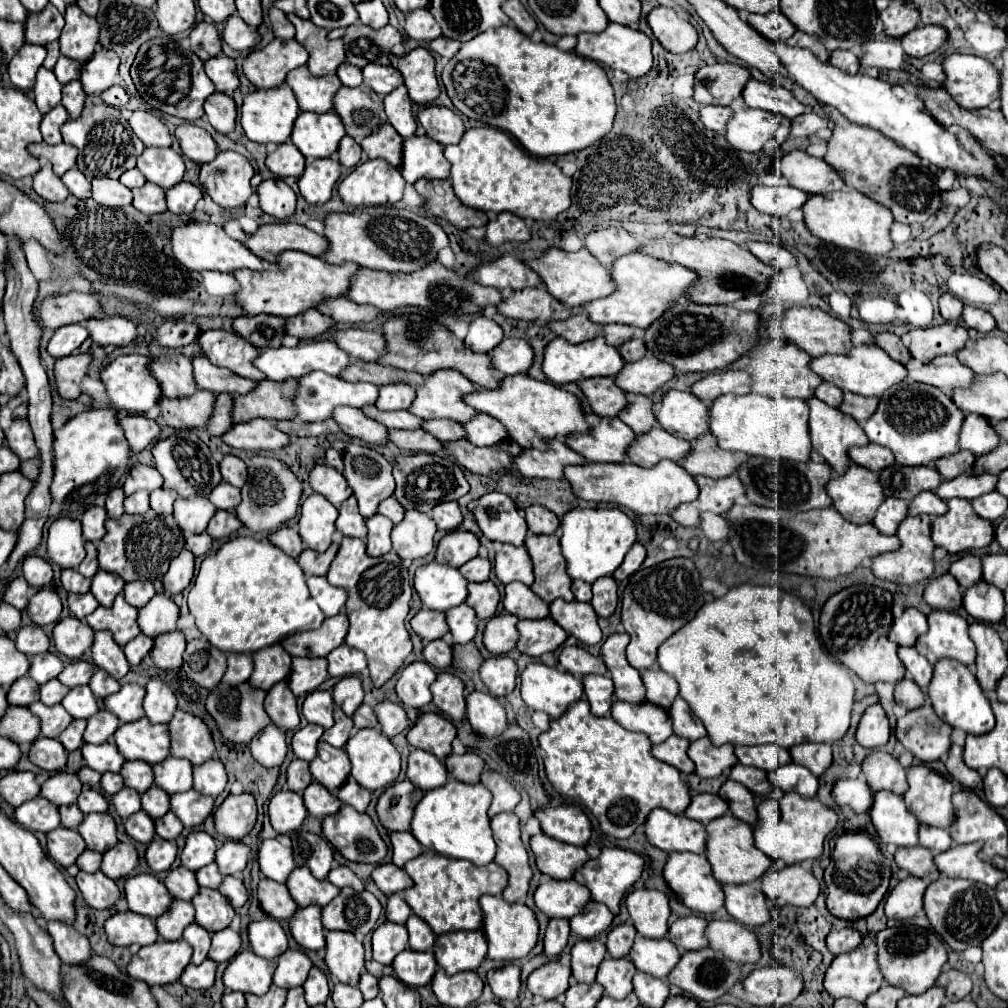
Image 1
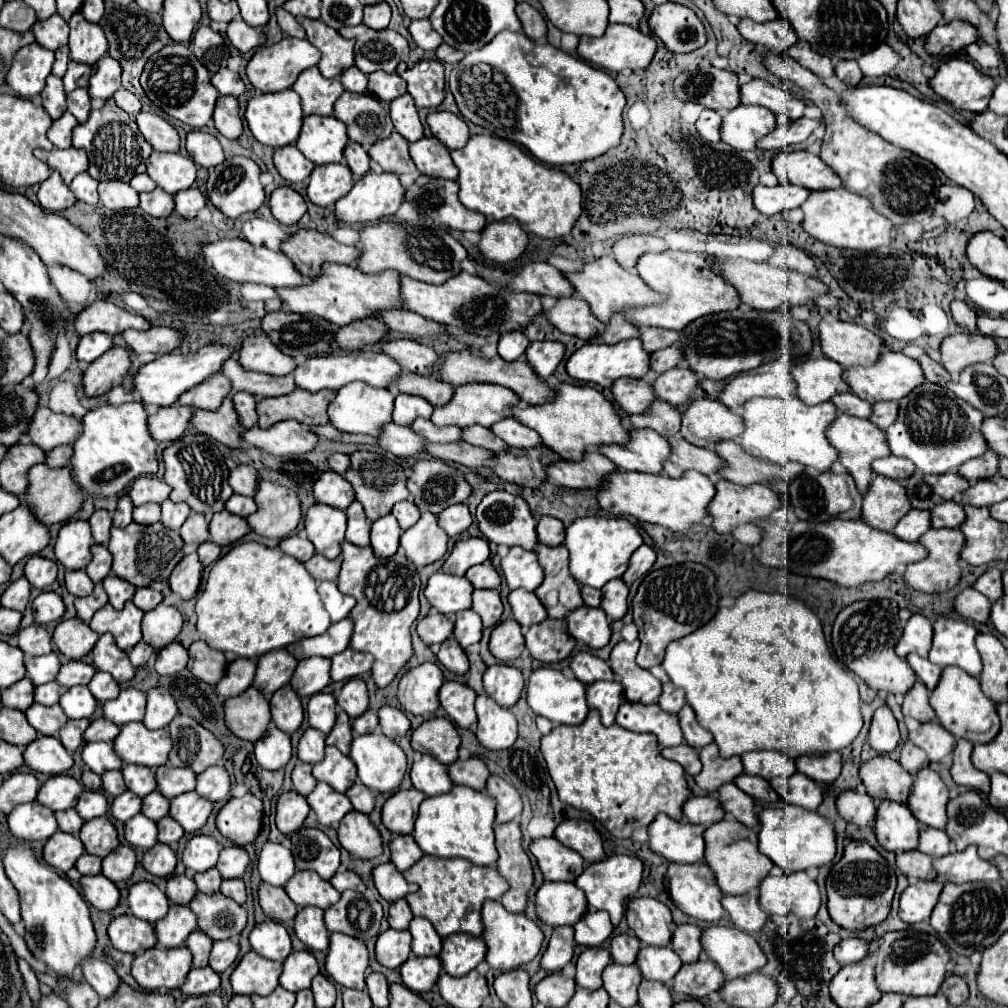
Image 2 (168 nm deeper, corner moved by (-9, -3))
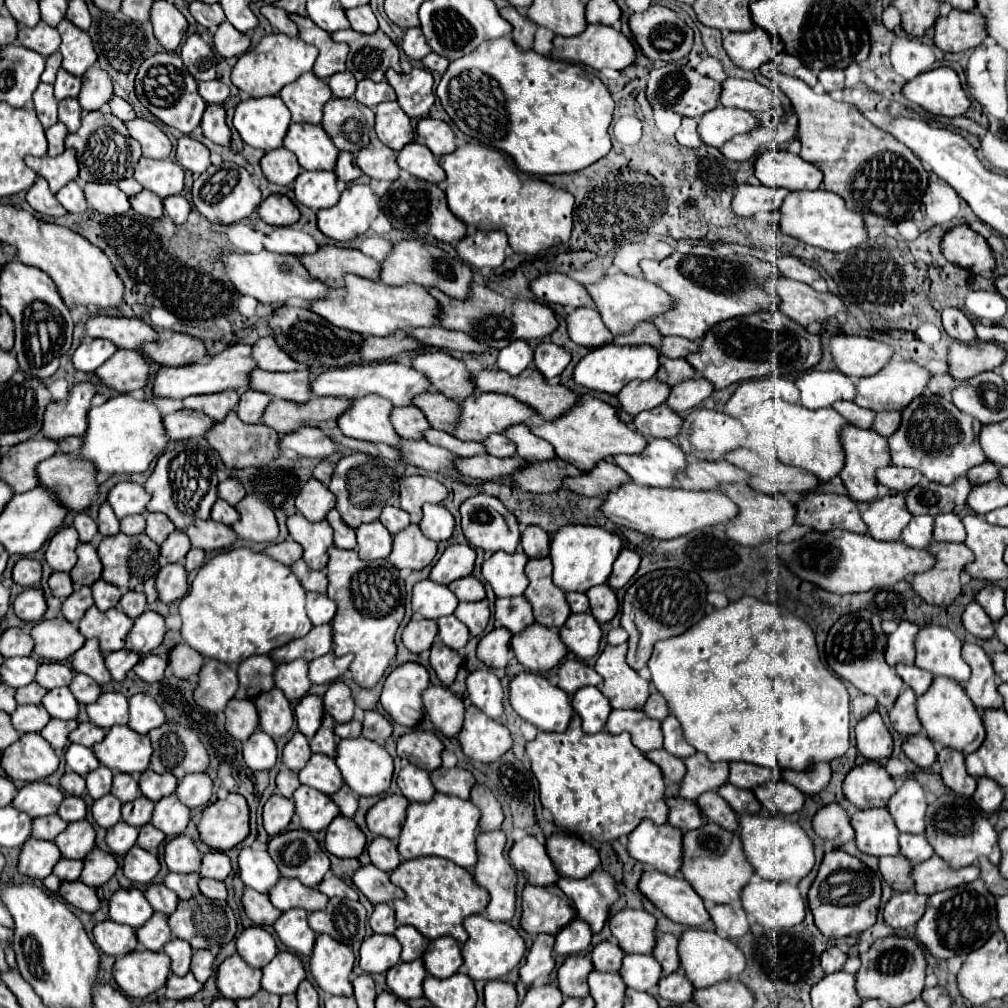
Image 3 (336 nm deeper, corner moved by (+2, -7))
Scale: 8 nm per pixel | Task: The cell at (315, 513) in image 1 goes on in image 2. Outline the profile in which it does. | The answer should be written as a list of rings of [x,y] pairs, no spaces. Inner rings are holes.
[[[315,503],[305,515],[305,531],[315,551],[327,559],[337,559],[341,553],[341,541],[345,539],[347,517],[335,507]]]

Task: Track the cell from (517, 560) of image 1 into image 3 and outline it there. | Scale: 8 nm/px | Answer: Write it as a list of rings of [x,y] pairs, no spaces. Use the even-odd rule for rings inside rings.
[[[494,553],[482,565],[484,579],[492,585],[496,597],[512,597],[524,595],[528,587],[528,577],[524,567],[528,563],[526,553]]]

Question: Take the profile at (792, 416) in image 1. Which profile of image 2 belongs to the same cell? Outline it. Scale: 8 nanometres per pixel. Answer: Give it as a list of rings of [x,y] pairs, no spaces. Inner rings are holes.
[[[757,397],[745,403],[743,407],[745,431],[737,439],[737,443],[755,457],[781,465],[797,461],[825,473],[839,459],[837,449],[831,447],[831,443],[825,437],[825,431],[829,429],[835,417],[837,417],[837,407],[831,401],[821,405],[805,405],[797,397],[787,397],[787,399]]]

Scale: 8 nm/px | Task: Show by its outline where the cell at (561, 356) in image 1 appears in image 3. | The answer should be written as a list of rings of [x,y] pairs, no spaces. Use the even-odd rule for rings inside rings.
[[[602,345],[586,353],[574,367],[574,381],[586,389],[616,395],[632,379],[650,379],[658,371],[658,351],[650,345]]]

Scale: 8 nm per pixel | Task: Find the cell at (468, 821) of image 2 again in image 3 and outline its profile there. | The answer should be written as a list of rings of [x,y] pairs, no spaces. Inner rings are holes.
[[[434,793],[428,803],[410,803],[402,833],[398,839],[398,851],[402,859],[416,859],[426,855],[438,855],[454,861],[464,869],[472,869],[478,859],[476,837],[478,837],[480,811],[472,801],[458,799],[454,795]]]

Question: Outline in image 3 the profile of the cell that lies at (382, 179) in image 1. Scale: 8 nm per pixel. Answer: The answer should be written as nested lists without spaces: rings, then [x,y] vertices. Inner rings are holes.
[[[354,183],[344,189],[344,193],[340,195],[340,201],[334,207],[318,211],[318,227],[324,235],[328,235],[334,241],[350,241],[350,239],[366,233],[370,223],[378,217],[378,213],[380,213],[380,201],[376,197],[376,193],[372,191],[372,187]]]

